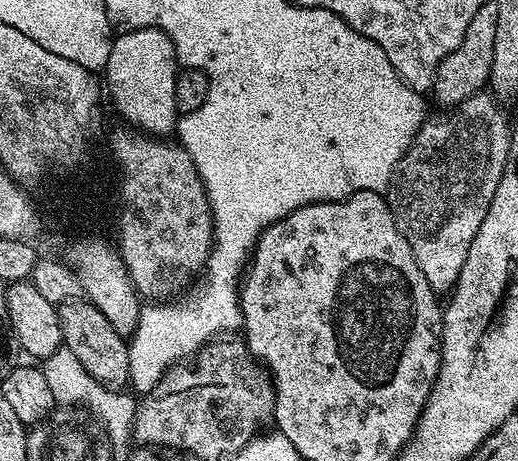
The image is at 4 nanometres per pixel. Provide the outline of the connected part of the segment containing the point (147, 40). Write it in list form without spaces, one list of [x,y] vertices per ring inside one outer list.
[[[138,28],[132,32],[118,33],[111,41],[109,62],[105,69],[105,92],[111,95],[115,108],[124,116],[132,129],[146,132],[148,136],[167,138],[176,131],[177,109],[175,106],[175,73],[177,61],[175,47],[167,34],[156,28]]]

